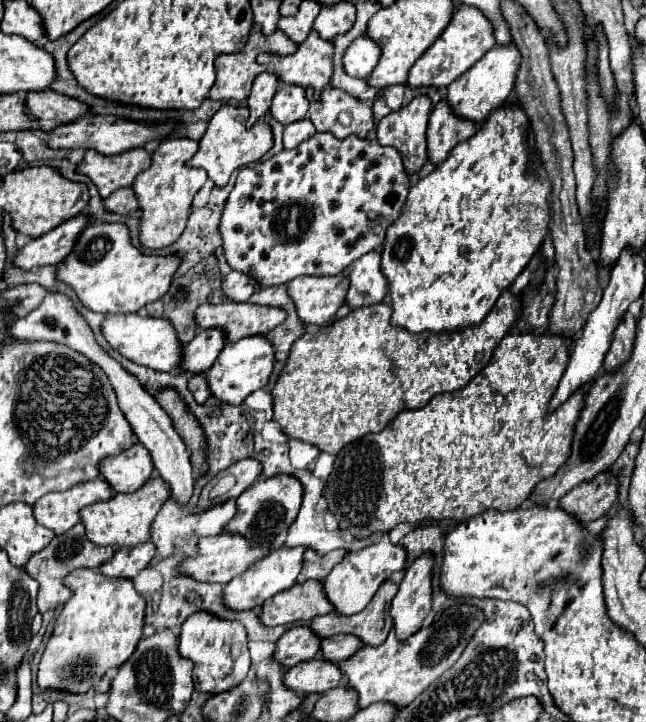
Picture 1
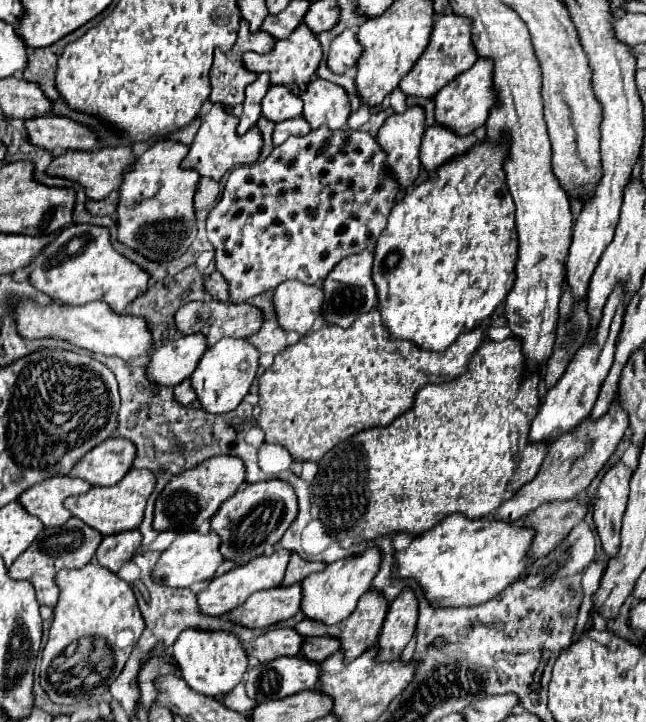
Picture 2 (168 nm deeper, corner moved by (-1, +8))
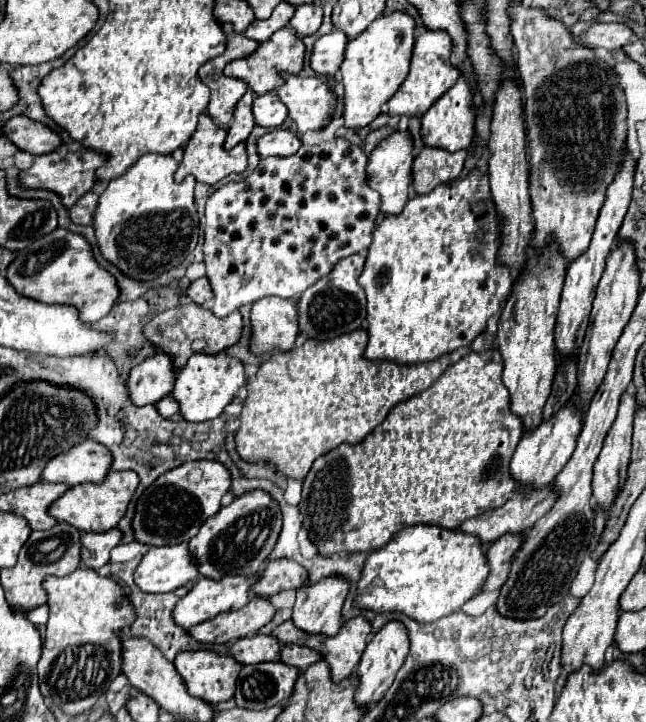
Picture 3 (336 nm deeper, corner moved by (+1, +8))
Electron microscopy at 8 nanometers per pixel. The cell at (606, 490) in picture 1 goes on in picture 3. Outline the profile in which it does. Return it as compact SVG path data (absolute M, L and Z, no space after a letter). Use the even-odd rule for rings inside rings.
M508 533L506 537L500 537L486 549L486 561L490 565L490 575L486 577L486 585L482 591L496 591L504 585L506 575L510 571L510 559L514 551L518 551L524 535L512 535Z

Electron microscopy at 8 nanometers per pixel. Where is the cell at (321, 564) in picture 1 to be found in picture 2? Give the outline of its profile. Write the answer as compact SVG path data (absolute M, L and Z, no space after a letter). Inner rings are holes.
M292 553L290 557L290 563L288 563L288 569L286 569L286 575L284 575L284 581L282 585L294 585L294 583L300 583L304 577L308 577L310 573L316 573L316 571L324 571L328 565L324 563L316 563L316 561L304 561L298 553Z

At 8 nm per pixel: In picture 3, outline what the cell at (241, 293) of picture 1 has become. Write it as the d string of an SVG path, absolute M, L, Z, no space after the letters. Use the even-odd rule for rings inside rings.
M206 277L192 281L190 287L188 287L188 291L186 291L186 295L188 295L194 303L198 303L198 305L208 305L208 303L214 299L212 289L210 289L210 283L208 283Z

